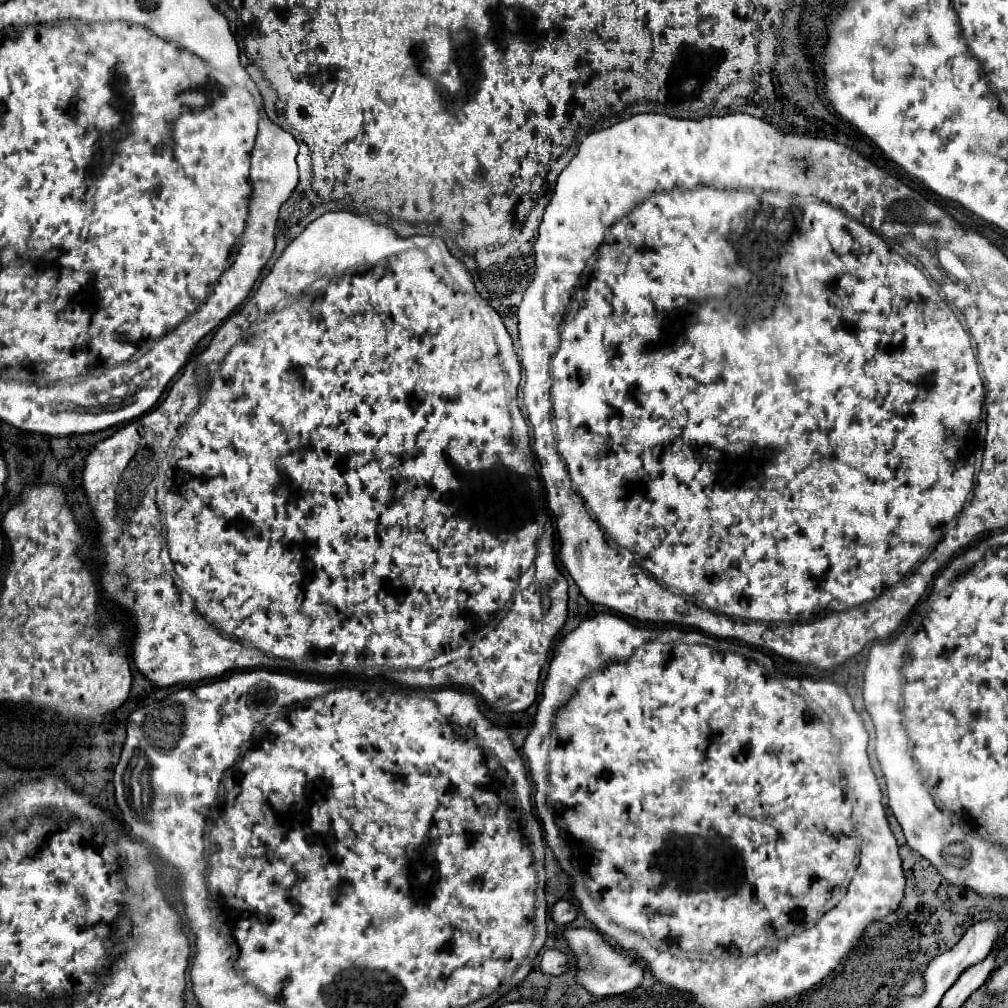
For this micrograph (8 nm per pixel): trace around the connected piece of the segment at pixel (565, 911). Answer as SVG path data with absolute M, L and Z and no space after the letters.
M556 901L552 907L552 919L558 925L568 925L570 921L576 919L576 907L570 901Z

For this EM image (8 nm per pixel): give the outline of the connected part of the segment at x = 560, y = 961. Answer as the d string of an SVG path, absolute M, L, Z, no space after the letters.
M558 949L544 951L540 961L540 969L546 975L562 975L566 971L566 965L568 965L568 957Z

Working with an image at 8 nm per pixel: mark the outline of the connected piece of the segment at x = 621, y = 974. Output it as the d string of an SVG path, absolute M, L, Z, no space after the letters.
M564 929L562 931L572 955L578 961L578 971L576 971L576 983L582 985L588 993L596 995L596 997L608 997L608 995L622 995L632 991L634 987L640 985L642 981L642 967L638 959L630 959L624 953L618 953L616 949L612 949L612 945L608 945L608 941L592 929Z

